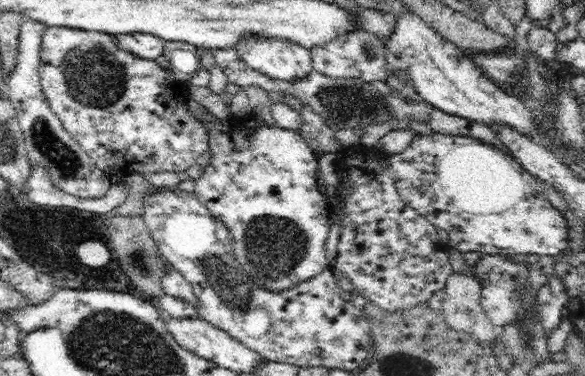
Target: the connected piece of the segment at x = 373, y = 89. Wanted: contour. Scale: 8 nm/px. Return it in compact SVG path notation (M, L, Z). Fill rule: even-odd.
M234 48L210 50L215 57L215 65L222 68L222 71L228 76L228 81L239 85L241 88L248 85L257 85L263 87L268 92L277 91L284 96L297 96L302 101L302 106L305 104L311 107L315 113L321 115L324 123L334 131L346 128L354 129L354 127L364 128L368 127L368 125L374 125L374 123L382 124L387 129L388 127L393 127L398 121L408 119L409 117L410 121L429 123L434 132L455 136L470 136L482 142L490 143L493 146L506 149L497 133L493 129L490 129L488 124L446 113L430 105L425 100L408 102L398 92L394 92L386 84L386 80L366 82L362 78L328 77L314 69L308 76L304 79L298 79L298 81L272 79L266 74L246 65L242 56Z

